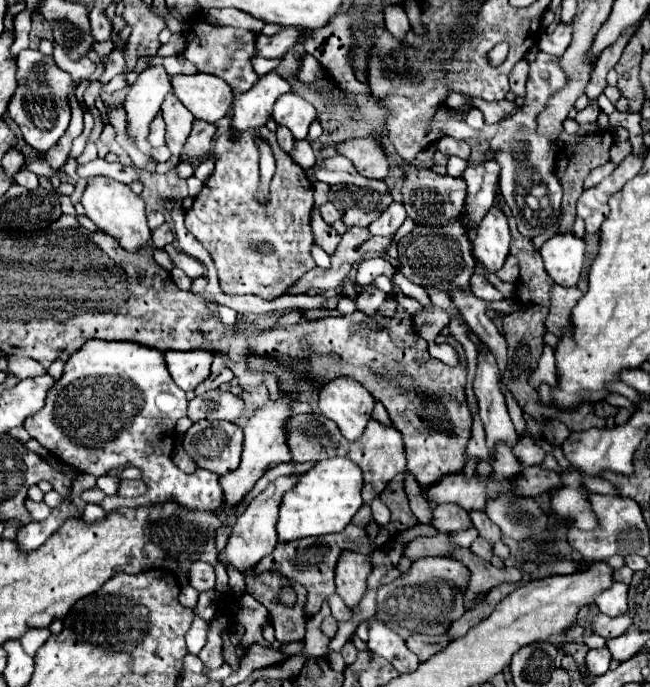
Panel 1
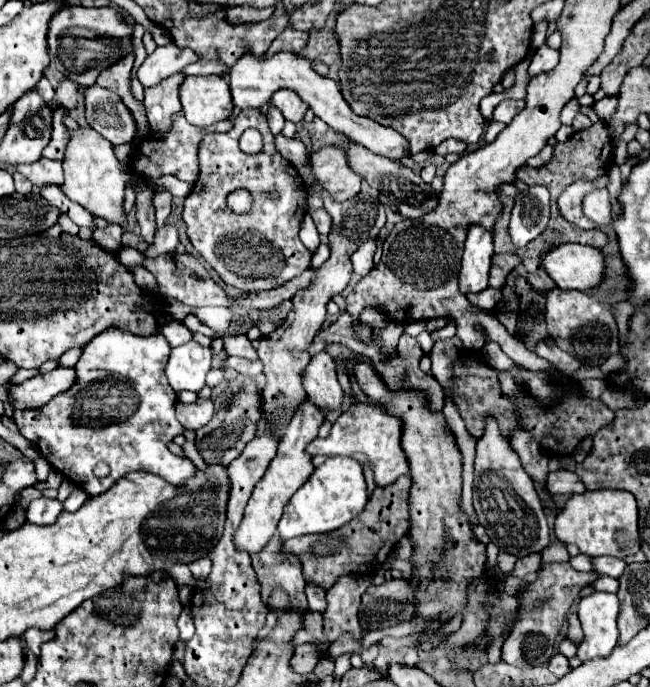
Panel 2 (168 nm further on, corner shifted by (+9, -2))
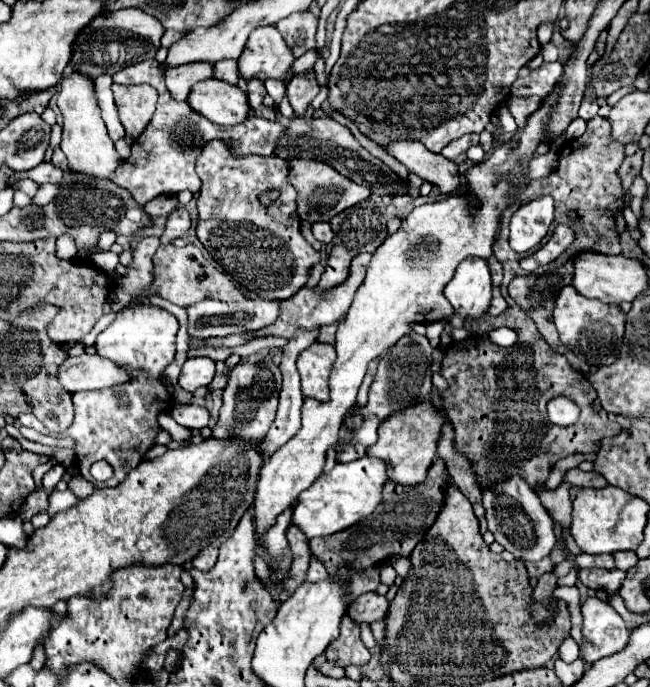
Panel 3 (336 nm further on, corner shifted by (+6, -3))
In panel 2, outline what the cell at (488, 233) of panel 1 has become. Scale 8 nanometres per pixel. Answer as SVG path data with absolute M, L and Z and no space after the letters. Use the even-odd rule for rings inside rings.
M472 225L464 243L464 257L460 265L460 291L478 293L488 287L488 271L494 255L494 237L488 229Z

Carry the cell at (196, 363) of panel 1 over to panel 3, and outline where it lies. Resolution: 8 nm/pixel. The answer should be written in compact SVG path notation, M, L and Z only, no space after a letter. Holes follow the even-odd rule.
M189 358L183 364L179 386L183 390L195 392L201 386L209 386L215 376L215 362L211 358Z

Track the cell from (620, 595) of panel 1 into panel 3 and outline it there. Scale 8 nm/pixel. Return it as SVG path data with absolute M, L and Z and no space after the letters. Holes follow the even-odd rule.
M587 598L583 608L581 660L593 664L621 652L629 642L629 630L615 608L599 598Z

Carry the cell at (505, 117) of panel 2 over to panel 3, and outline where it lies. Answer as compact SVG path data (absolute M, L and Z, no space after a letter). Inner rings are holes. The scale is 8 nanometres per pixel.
M529 96L529 98L511 98L509 100L509 110L517 122L519 128L523 128L529 120L531 114L535 114L543 104L543 98L535 98L535 96Z

